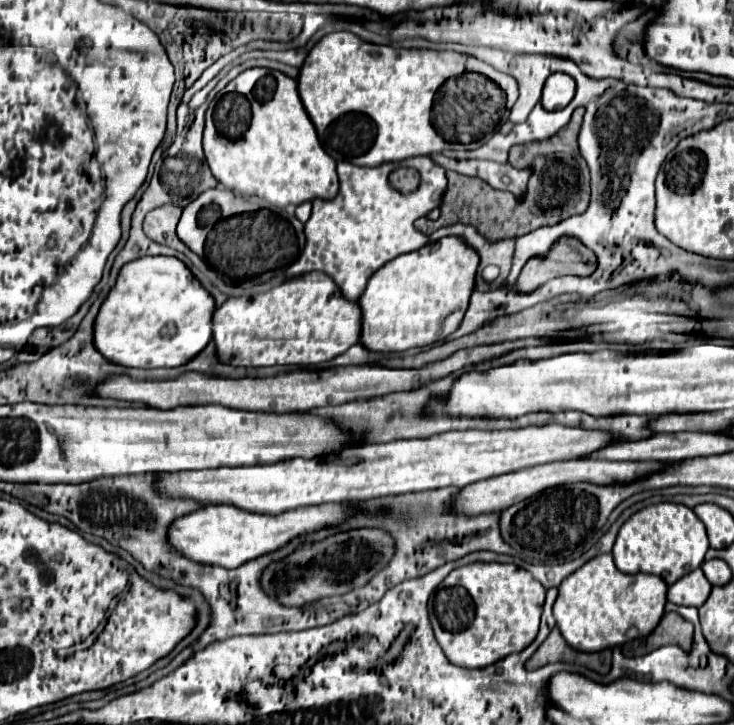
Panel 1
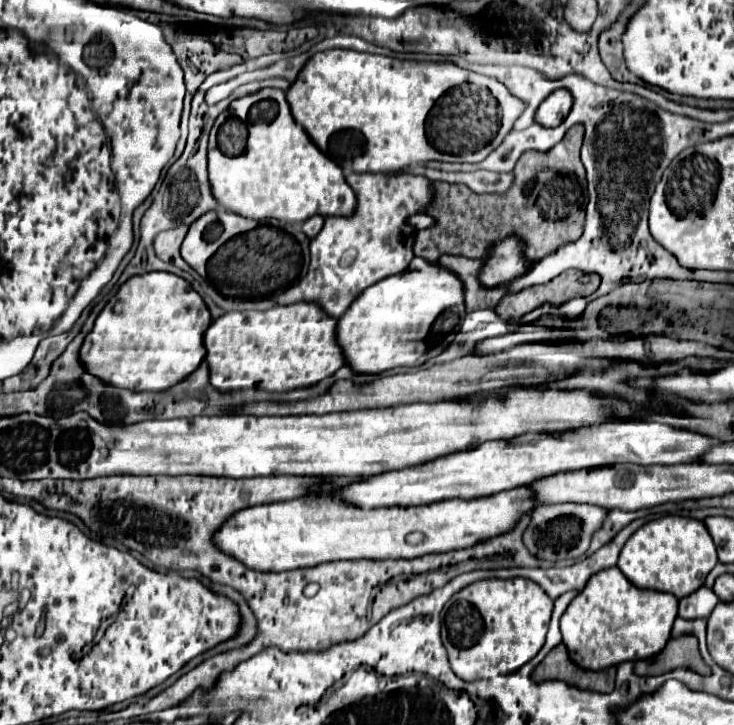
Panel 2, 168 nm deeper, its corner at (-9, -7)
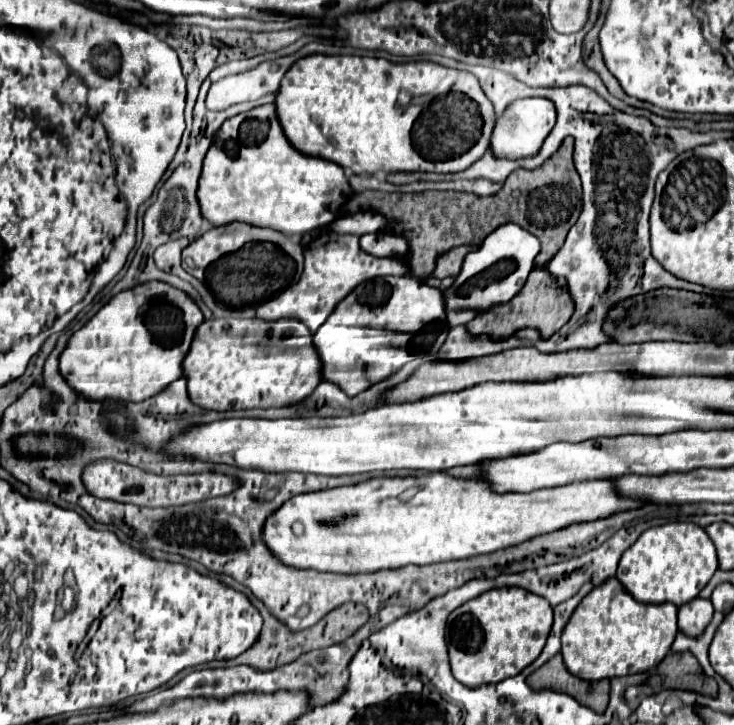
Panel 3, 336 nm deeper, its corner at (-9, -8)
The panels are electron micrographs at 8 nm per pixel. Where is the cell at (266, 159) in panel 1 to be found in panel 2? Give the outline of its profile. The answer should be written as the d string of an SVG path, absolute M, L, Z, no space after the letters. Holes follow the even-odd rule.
M265 88L257 94L231 102L229 114L247 126L245 150L239 156L225 156L217 144L209 148L209 184L215 200L227 210L251 220L287 220L305 222L307 218L319 216L351 216L355 212L355 192L343 178L343 170L329 160L305 134L305 130L293 120L285 92L277 88Z

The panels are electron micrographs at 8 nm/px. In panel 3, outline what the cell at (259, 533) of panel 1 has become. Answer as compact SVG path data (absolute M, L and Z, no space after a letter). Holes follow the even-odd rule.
M429 473L421 477L377 477L351 487L295 495L267 517L261 535L267 549L283 565L331 573L371 573L381 569L399 569L409 563L429 565L485 555L497 549L519 545L531 537L567 527L571 523L603 519L617 511L635 507L641 507L641 503L621 499L615 493L613 483L607 479L537 489L531 493L495 495L483 481L457 479L447 473Z

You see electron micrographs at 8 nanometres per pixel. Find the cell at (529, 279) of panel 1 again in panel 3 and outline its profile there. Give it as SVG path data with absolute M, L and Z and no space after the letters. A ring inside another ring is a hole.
M535 267L531 271L531 277L527 279L525 289L519 293L519 297L513 297L509 303L501 303L501 305L493 305L491 309L479 313L469 325L467 329L473 335L479 333L487 333L495 339L505 339L509 335L513 335L517 329L523 327L537 327L541 331L541 335L551 337L555 331L559 331L573 315L575 311L575 301L567 289L567 281L565 279L555 279L549 277L547 269Z

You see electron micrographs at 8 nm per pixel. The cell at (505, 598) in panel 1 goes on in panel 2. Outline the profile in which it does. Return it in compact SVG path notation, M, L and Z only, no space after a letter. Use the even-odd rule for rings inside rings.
M511 578L511 580L481 580L469 584L461 592L457 592L443 608L441 614L441 638L443 646L447 648L451 670L461 680L477 680L477 678L491 678L497 674L511 674L517 672L523 664L537 656L541 646L545 644L547 626L553 612L553 600L527 578Z

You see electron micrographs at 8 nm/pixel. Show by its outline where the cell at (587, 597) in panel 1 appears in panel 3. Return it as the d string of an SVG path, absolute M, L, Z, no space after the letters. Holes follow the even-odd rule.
M611 577L583 597L573 611L561 635L561 655L567 669L585 681L643 673L669 653L677 631L675 605L639 603L623 589L617 577Z

